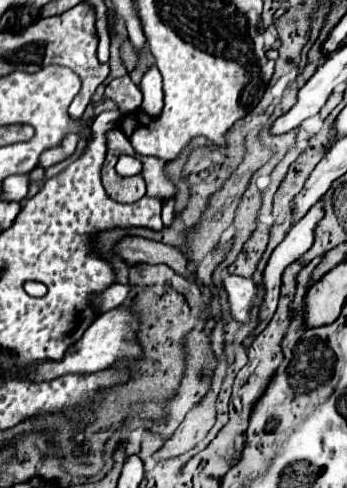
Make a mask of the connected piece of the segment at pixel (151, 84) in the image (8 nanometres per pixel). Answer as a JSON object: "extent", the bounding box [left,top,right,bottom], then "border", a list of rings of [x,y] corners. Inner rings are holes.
{"extent":[139,66,163,118],"border":[[[155,66],[143,76],[141,92],[143,92],[143,102],[139,110],[145,110],[145,114],[149,114],[151,118],[159,118],[163,96],[161,96],[161,74]]]}

